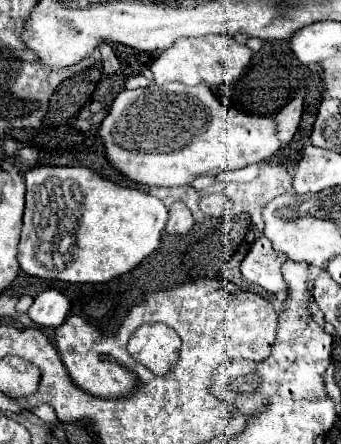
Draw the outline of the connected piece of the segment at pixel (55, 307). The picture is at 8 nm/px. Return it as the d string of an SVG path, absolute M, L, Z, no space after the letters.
M48 288L34 298L28 316L40 326L56 328L66 320L68 312L70 312L70 298L60 290Z

